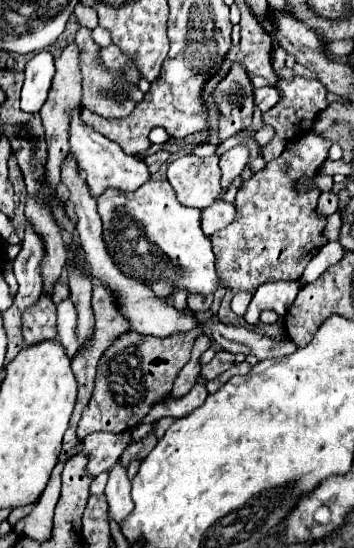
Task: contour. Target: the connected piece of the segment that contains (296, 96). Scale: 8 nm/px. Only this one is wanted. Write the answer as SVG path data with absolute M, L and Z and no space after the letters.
M298 76L294 80L284 80L282 78L278 82L278 86L282 88L284 94L282 94L280 102L270 112L264 114L264 124L272 126L276 130L276 138L262 148L262 156L264 156L266 162L276 160L282 154L286 140L306 136L310 132L312 124L314 124L316 114L320 114L320 110L324 110L324 106L328 106L328 102L326 102L326 88L316 78L302 78L302 76Z

